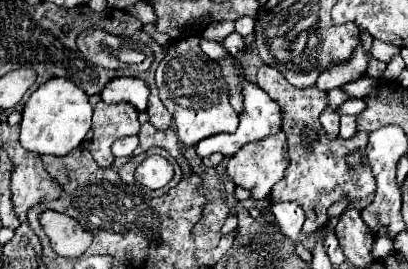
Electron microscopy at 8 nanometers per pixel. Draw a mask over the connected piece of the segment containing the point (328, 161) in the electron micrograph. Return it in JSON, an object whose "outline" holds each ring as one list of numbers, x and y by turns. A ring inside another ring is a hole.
{"outline":[[262,65,256,75,256,85,262,87,280,107,282,111,282,131,288,137,288,155,290,163,286,169,286,175,278,185,274,185,270,195,270,205,284,203,284,201,298,201,304,209,304,227,302,233,306,237,314,235,318,229,324,229,328,223,328,207,336,201,348,199,350,203,370,197,376,191,374,175,366,163,366,157,362,159,362,165,358,169,346,167,344,155,360,149,364,153,368,143,368,133,358,133,350,141,346,139,330,139,326,137,326,131,320,125,320,113,326,109,326,93,318,91,316,87,308,89,296,89,290,85,284,75,268,65]]}

